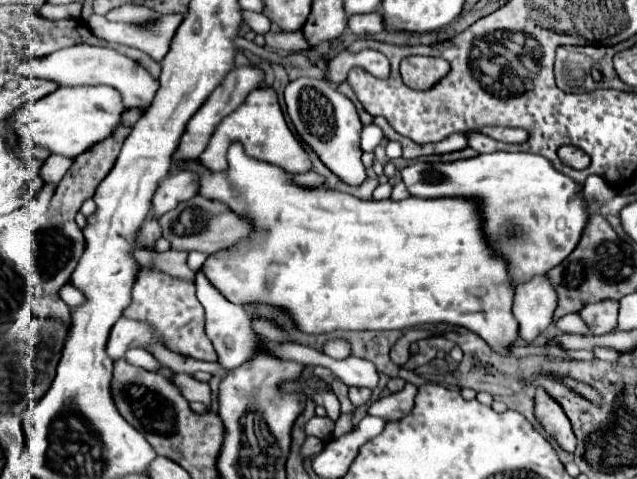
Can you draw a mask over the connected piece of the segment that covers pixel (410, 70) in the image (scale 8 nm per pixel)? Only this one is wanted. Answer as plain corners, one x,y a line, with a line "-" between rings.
407,57
401,61
401,77
413,89
431,89
449,73
449,61
441,57

